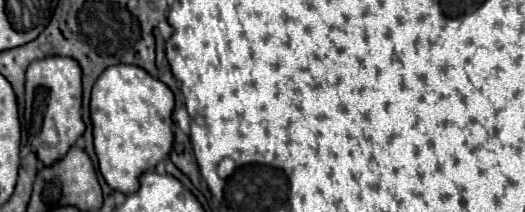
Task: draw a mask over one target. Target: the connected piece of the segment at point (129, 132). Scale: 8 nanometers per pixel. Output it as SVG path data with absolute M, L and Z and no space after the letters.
M117 64L115 68L107 68L107 72L103 72L103 76L99 76L99 80L93 84L89 104L89 114L93 122L93 146L99 160L99 170L113 190L133 194L139 188L139 176L143 172L155 170L157 162L169 154L173 144L173 106L175 98L163 82L147 74L143 68L135 68L129 64Z

